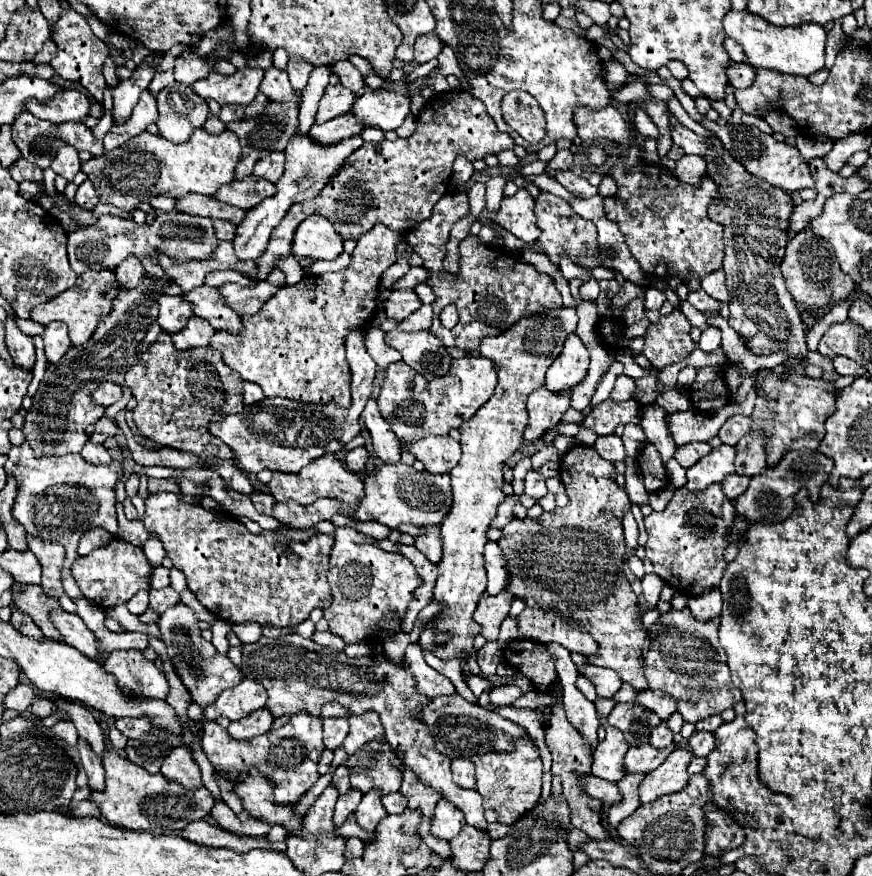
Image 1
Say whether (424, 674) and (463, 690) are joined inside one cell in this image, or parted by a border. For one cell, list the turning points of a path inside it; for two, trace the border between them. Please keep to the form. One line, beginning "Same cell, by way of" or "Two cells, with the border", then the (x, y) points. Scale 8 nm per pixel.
Two cells, with the border (424, 651), (424, 660), (427, 664), (440, 674), (446, 676), (446, 678), (449, 678), (456, 688), (456, 693)

